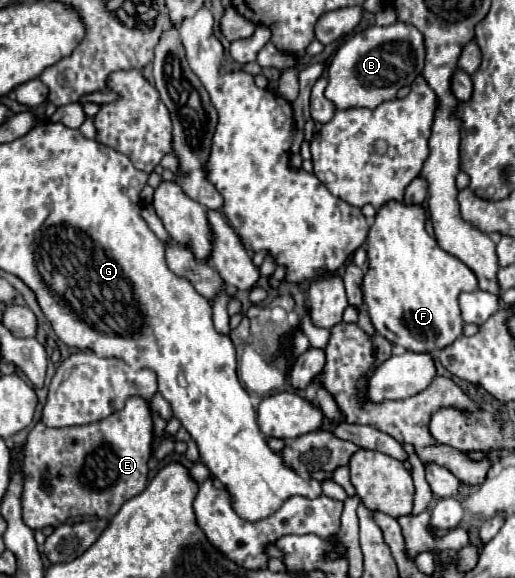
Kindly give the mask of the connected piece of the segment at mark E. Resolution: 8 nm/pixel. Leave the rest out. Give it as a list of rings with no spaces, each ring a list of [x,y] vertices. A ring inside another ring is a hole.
[[[130,397],[118,413],[110,417],[90,423],[90,425],[76,425],[76,427],[60,427],[50,429],[38,423],[26,439],[24,459],[22,459],[22,517],[30,529],[42,529],[46,525],[58,527],[66,523],[70,517],[78,515],[96,515],[102,519],[112,519],[118,509],[132,499],[134,495],[142,493],[148,483],[148,459],[152,455],[152,417],[150,407],[142,397]]]

